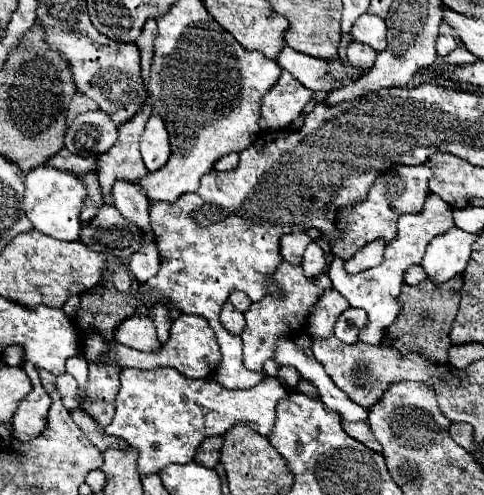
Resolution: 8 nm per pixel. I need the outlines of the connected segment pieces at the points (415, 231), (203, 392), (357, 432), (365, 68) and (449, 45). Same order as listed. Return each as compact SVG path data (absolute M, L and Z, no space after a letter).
M427 196L425 198L425 206L421 212L417 214L401 214L397 220L397 236L395 240L391 240L391 244L387 244L385 248L385 258L383 264L369 268L367 272L361 274L349 274L345 272L345 260L341 260L339 256L333 256L333 262L329 266L329 278L333 282L333 288L337 292L341 292L347 302L351 306L363 308L369 316L369 324L363 330L361 340L367 344L379 344L383 338L383 332L389 324L393 324L393 320L399 314L399 306L397 306L397 296L401 292L401 286L405 282L405 272L407 268L411 268L413 264L421 264L423 254L427 244L437 236L447 232L453 226L453 216L451 216L451 206L443 204L443 200L439 196Z
M123 368L119 378L121 390L115 398L115 418L105 432L125 438L137 450L139 476L159 474L169 464L189 464L205 438L221 436L233 424L245 424L261 436L271 436L277 402L289 396L283 384L271 376L249 390L227 390L215 380L193 380L175 368Z
M343 422L343 428L345 428L345 432L347 432L351 438L359 440L359 442L365 444L367 448L371 448L371 450L375 450L375 452L381 452L381 450L383 450L381 444L375 440L375 436L373 436L373 432L371 432L371 428L369 428L367 424L349 424L349 422Z
M351 42L351 46L347 48L347 60L359 72L369 72L369 68L375 64L375 56L377 56L377 52L373 52L373 48L369 48L365 44Z
M439 36L437 38L437 54L439 56L449 54L453 48L457 48L457 40L453 36Z

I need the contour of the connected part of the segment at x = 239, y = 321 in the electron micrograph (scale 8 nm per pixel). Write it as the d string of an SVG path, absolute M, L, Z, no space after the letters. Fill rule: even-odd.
M225 304L221 308L221 324L223 328L233 334L233 336L241 336L243 328L245 328L245 316L241 312L237 312L237 308L233 308L233 304Z

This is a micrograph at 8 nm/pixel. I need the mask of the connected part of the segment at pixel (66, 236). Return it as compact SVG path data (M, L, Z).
M47 164L33 168L25 176L25 196L23 196L23 200L25 200L27 218L31 220L31 224L37 232L47 234L51 238L67 240L67 242L79 238L79 230L81 230L79 212L81 212L85 196L87 196L87 190L77 180L75 174L51 168Z

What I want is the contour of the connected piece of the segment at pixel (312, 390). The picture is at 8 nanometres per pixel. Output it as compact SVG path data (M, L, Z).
M301 378L301 380L299 380L299 384L297 384L297 390L295 390L295 392L297 392L297 394L311 396L311 398L315 398L315 400L321 400L321 396L319 396L317 388L315 388L309 380L305 380L305 378Z

